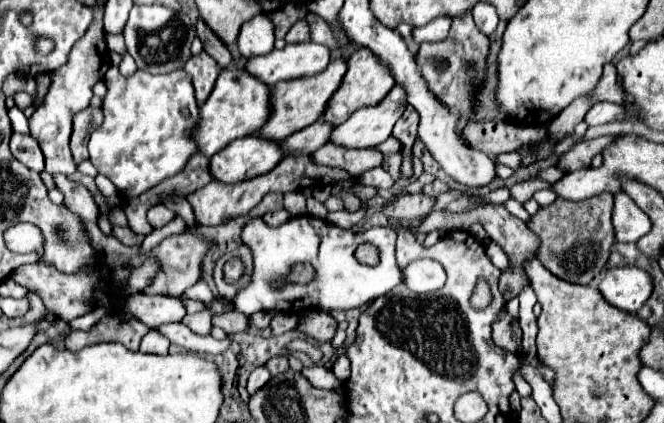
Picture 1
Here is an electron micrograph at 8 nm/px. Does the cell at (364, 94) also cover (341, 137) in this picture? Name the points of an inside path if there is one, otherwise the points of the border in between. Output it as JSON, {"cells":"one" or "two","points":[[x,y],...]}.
{"cells":"two","points":[[334,126],[339,126],[339,124],[346,122],[353,115],[353,112],[356,112],[359,108],[379,105],[379,102],[389,94],[396,83]]}

